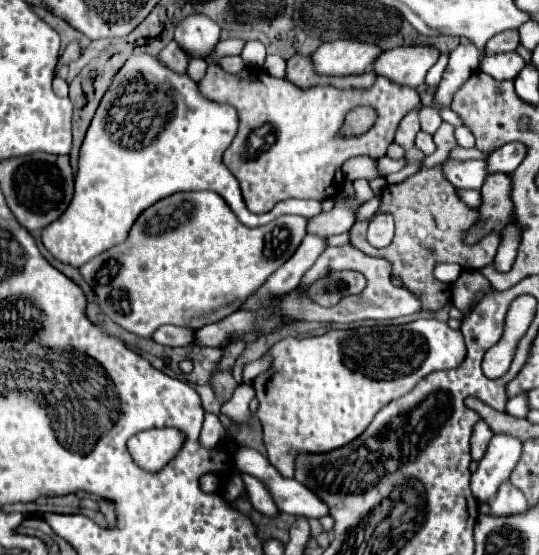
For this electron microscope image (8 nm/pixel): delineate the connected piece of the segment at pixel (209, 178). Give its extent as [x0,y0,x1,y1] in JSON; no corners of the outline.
[41,56,321,266]

